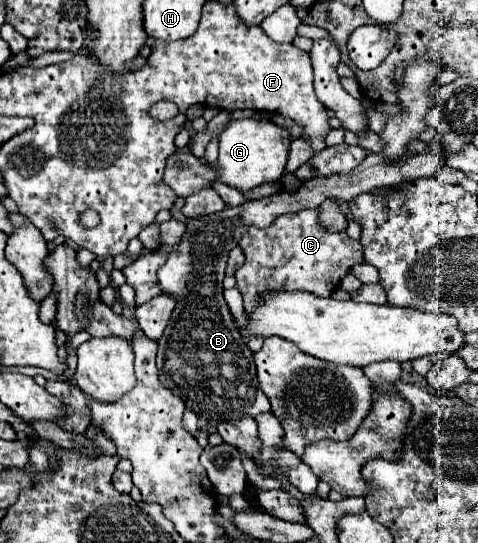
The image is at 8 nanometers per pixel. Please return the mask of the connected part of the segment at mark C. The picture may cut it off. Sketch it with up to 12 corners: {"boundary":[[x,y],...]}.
{"boundary":[[301,209],[241,237],[237,289],[331,297],[363,247]]}

